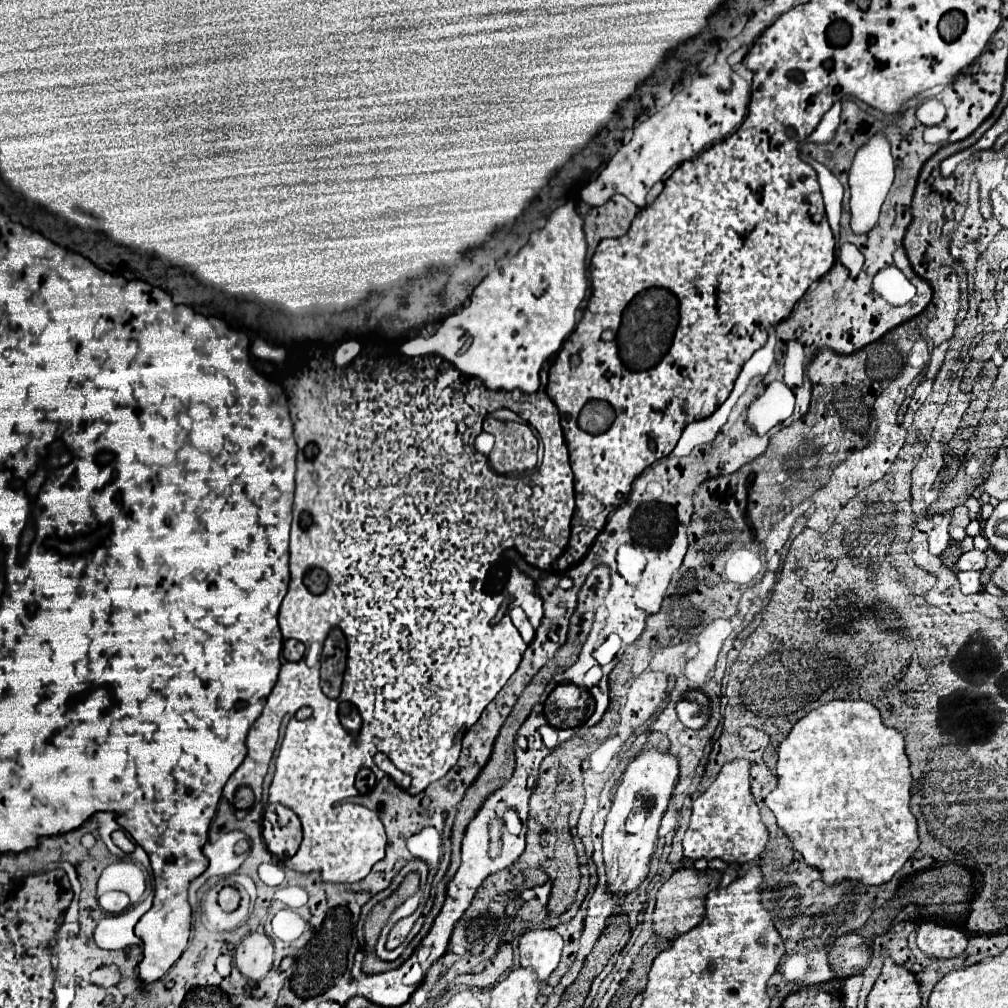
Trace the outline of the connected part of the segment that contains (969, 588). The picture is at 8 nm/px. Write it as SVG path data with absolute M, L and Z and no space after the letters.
M956 572L956 578L960 582L962 594L976 594L982 590L980 586L980 572Z

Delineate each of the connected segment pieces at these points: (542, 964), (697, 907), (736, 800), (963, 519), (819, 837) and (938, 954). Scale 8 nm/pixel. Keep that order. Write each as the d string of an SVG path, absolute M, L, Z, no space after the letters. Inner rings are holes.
M530 928L520 938L520 964L534 968L540 980L546 980L558 966L562 954L562 936L552 928Z
M682 868L682 870L676 870L670 880L666 880L658 894L656 894L656 908L654 908L654 934L660 936L660 938L666 938L666 940L676 940L678 936L686 934L688 930L692 930L694 926L698 926L704 918L704 900L706 900L706 894L710 890L714 890L720 882L722 874L718 870L696 870L696 868Z
M744 758L726 762L710 788L694 800L692 818L682 840L684 856L692 860L720 858L724 862L744 864L764 850L766 840L768 830L760 822L760 812L750 792L750 762Z
M960 504L960 506L956 506L950 514L952 514L952 522L950 522L950 538L956 540L956 542L960 542L960 540L966 536L964 528L966 528L968 522L970 522L968 510L966 510L966 506Z
M834 700L830 704L824 704L822 708L816 708L814 712L808 712L804 718L800 718L792 732L788 734L788 738L778 746L778 764L776 764L776 776L778 776L778 786L766 796L766 806L774 812L778 826L782 828L792 843L792 847L799 851L808 866L814 866L822 872L822 880L828 886L840 884L842 880L854 880L854 882L862 882L868 886L880 886L884 882L888 882L902 866L908 858L912 858L912 854L918 850L920 840L918 840L918 828L916 828L916 820L910 812L910 786L912 786L912 776L910 776L910 768L908 768L908 758L904 752L904 738L898 730L888 728L882 722L880 712L864 700Z
M924 922L918 928L916 944L924 954L934 958L954 958L966 950L968 934L956 926L942 926L936 922Z

